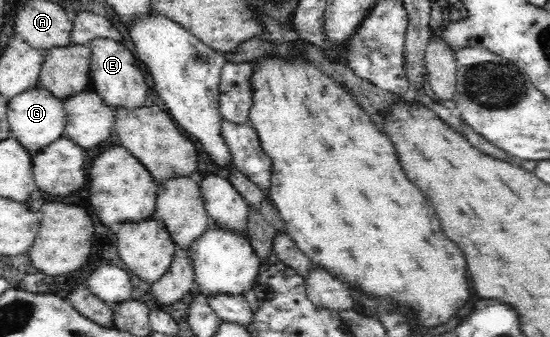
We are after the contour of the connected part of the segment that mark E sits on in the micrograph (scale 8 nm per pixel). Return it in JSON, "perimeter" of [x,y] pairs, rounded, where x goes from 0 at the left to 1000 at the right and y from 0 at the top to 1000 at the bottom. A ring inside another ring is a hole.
{"perimeter":[[[176,113],[162,125],[164,136],[164,252],[191,303],[191,312],[213,320],[249,323],[269,309],[271,255],[264,243],[264,214],[253,196],[253,175],[242,145],[229,142],[218,122]]]}

